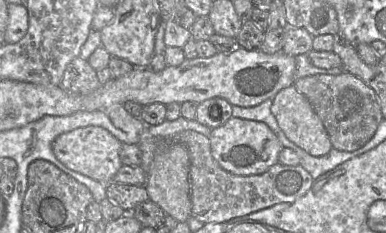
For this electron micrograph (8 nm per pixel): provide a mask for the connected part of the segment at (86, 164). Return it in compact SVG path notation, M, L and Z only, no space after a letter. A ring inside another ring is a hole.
M85 126L59 135L52 143L52 150L55 157L70 170L108 184L123 165L119 155L121 145L106 129Z

